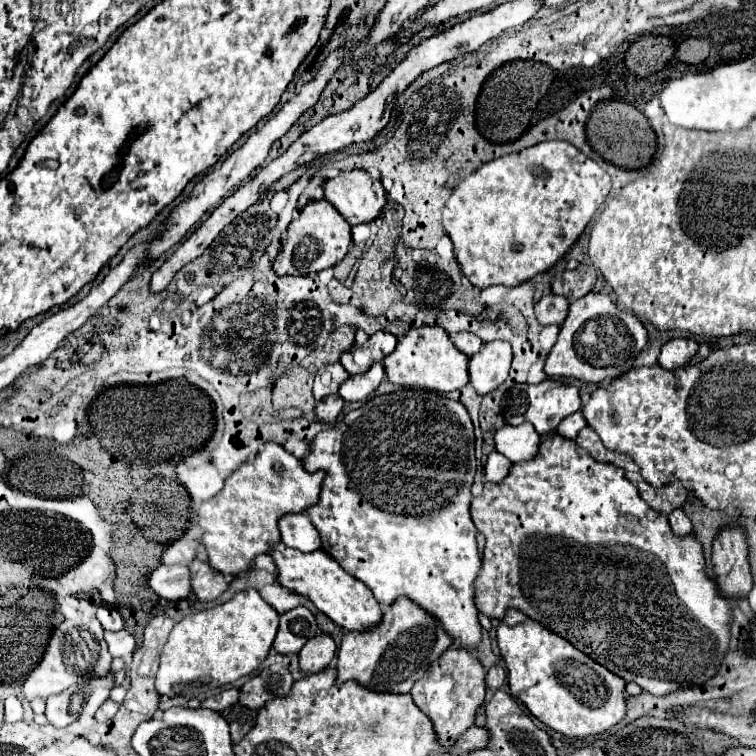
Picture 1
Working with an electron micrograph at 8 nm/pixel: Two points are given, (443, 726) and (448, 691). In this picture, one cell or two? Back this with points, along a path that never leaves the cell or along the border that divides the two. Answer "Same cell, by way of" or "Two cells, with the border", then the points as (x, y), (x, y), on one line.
Same cell, by way of (437, 706)

